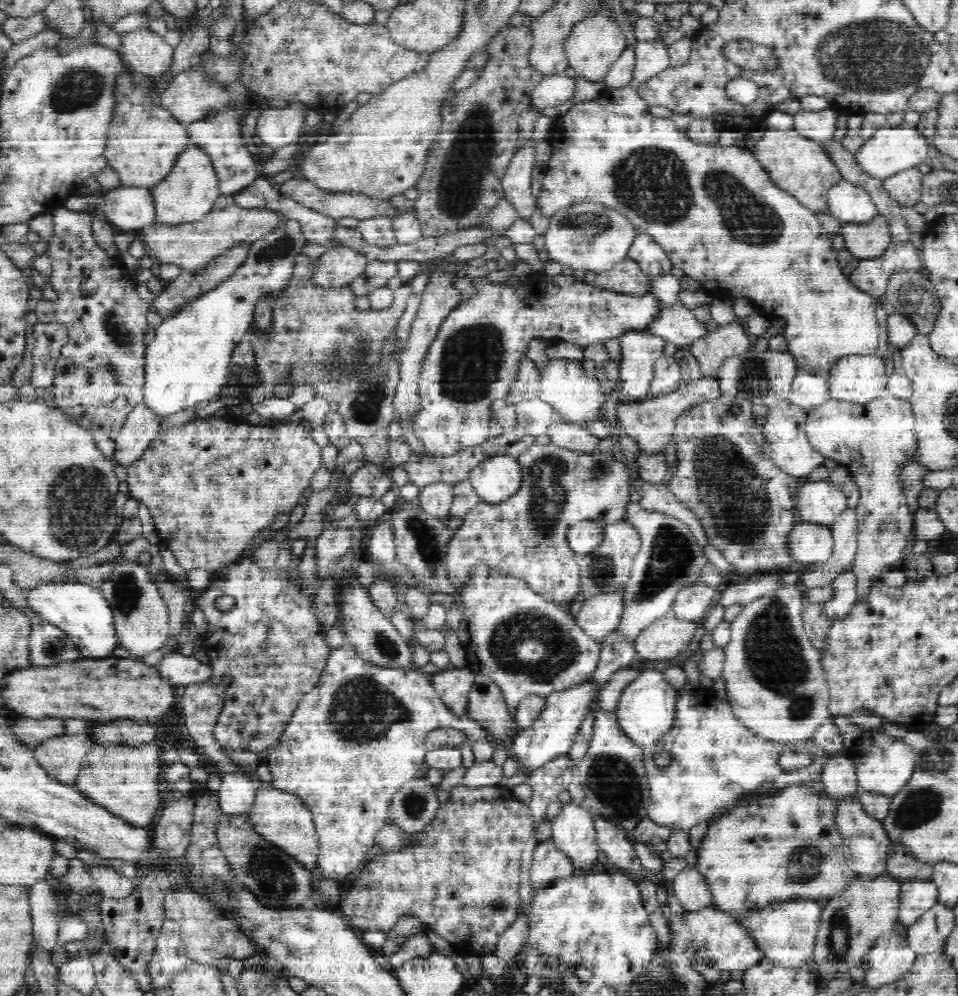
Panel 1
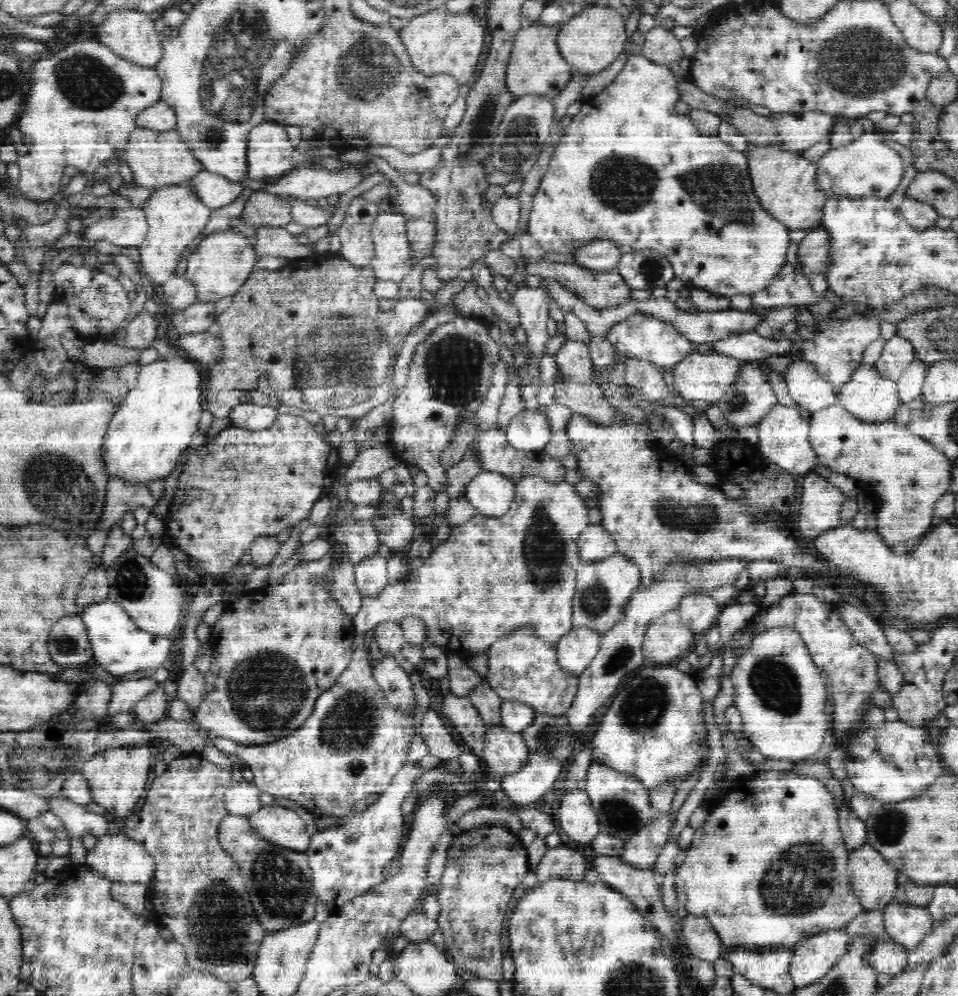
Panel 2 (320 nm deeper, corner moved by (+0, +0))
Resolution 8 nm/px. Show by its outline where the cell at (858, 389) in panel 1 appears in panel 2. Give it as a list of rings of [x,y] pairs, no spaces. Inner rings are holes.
[[[860,364],[851,378],[837,389],[837,404],[866,422],[893,418],[900,400],[897,382],[882,375],[873,365]]]

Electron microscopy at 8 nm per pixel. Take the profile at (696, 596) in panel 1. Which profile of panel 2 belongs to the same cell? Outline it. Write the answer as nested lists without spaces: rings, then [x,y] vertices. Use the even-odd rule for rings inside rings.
[[[691,594],[683,598],[677,611],[684,626],[700,635],[716,624],[718,610],[718,603],[710,595]]]

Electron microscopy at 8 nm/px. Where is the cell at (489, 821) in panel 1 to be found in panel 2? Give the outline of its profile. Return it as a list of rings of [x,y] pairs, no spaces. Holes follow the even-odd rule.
[[[481,823],[453,834],[453,839],[443,875],[434,885],[441,906],[437,924],[445,938],[444,951],[462,972],[503,980],[500,934],[517,887],[530,870],[527,851],[518,833],[496,823]]]

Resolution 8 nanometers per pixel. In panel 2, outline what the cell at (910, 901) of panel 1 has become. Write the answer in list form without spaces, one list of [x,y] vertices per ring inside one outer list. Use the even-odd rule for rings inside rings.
[[[895,897],[882,910],[886,932],[908,950],[918,946],[936,924],[927,906],[900,902]]]

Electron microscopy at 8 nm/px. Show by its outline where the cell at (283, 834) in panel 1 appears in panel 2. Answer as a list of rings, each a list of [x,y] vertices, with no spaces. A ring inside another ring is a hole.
[[[262,805],[248,818],[254,831],[265,840],[302,853],[310,847],[311,837],[306,831],[302,816],[296,810],[282,808],[282,806]]]

